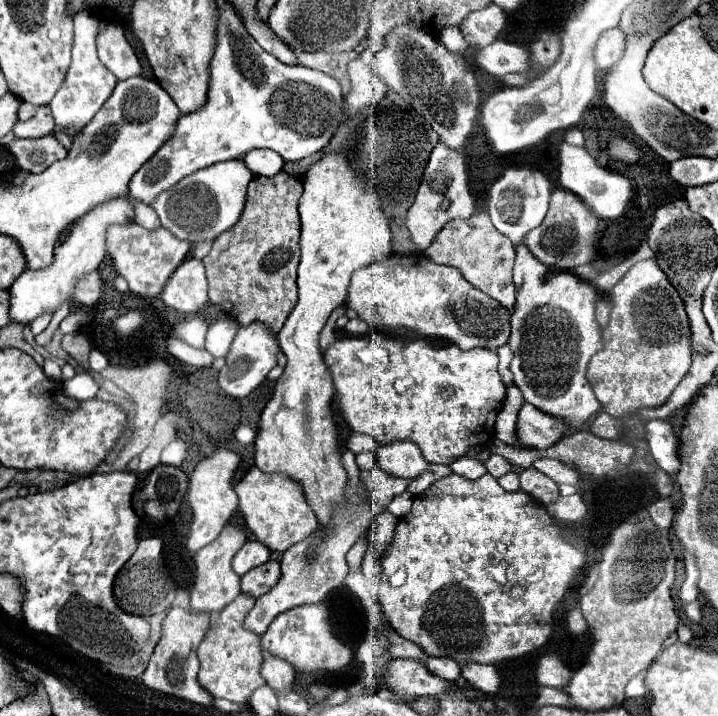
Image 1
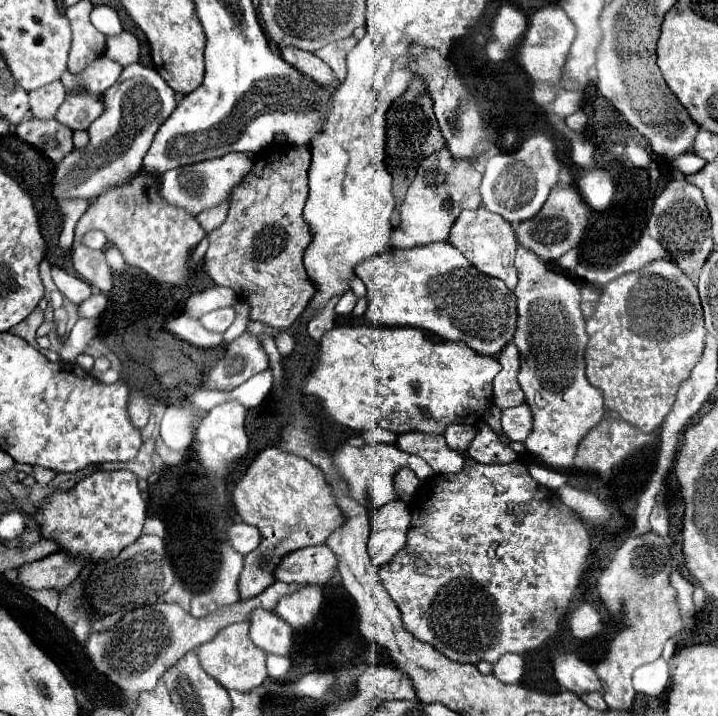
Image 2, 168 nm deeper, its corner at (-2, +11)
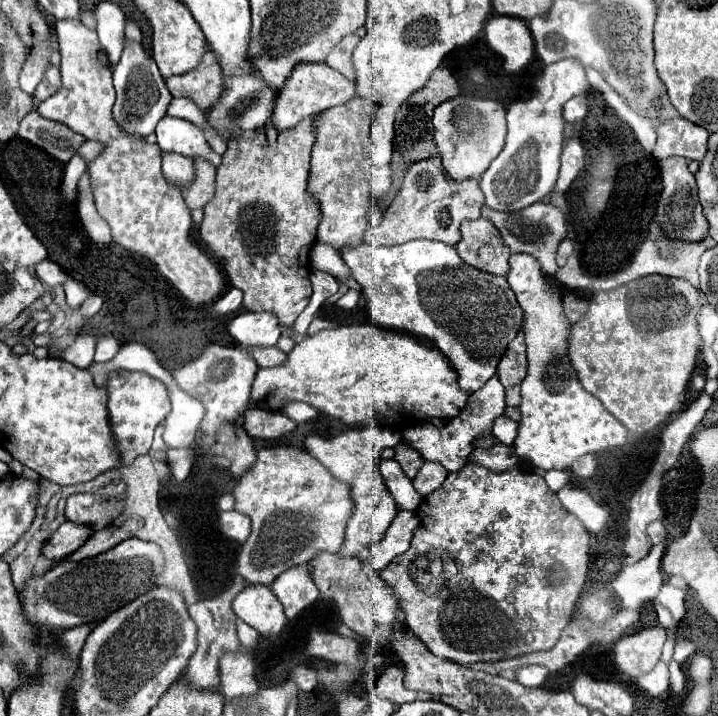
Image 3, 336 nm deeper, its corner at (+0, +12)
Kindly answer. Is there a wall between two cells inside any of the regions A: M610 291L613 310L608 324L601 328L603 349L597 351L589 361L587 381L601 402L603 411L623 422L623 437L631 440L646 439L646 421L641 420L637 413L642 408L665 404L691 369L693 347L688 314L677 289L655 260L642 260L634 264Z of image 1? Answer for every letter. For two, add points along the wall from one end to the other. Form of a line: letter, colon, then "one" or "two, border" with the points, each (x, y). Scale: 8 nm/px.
A: one

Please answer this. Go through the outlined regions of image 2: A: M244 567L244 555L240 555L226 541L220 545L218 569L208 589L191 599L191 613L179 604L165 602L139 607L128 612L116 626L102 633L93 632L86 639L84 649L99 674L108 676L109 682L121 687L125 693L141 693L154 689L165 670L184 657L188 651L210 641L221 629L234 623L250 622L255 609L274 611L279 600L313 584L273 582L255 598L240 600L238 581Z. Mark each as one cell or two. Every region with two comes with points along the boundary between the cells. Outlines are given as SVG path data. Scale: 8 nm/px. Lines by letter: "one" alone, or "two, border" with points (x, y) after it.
A: two, border (240, 600), (218, 608), (204, 616), (195, 617), (190, 614)

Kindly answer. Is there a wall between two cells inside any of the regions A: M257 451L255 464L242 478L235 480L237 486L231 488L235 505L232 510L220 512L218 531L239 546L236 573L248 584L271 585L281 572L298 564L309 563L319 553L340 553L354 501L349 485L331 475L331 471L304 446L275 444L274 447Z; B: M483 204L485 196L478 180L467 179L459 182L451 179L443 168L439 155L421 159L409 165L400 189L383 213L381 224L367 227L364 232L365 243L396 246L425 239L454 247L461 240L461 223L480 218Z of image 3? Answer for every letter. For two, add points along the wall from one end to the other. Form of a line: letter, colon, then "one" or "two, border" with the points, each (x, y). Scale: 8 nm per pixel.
A: two, border (233, 509), (244, 513), (251, 522), (250, 531), (240, 546)
B: one

